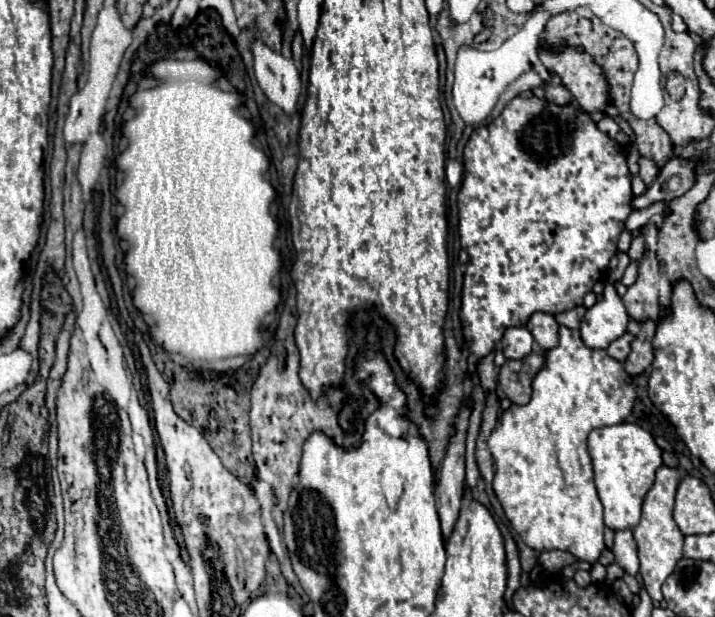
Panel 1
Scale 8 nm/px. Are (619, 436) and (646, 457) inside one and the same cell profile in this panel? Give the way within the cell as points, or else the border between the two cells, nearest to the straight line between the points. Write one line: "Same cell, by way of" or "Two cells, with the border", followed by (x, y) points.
Same cell, by way of (634, 431), (648, 455)

